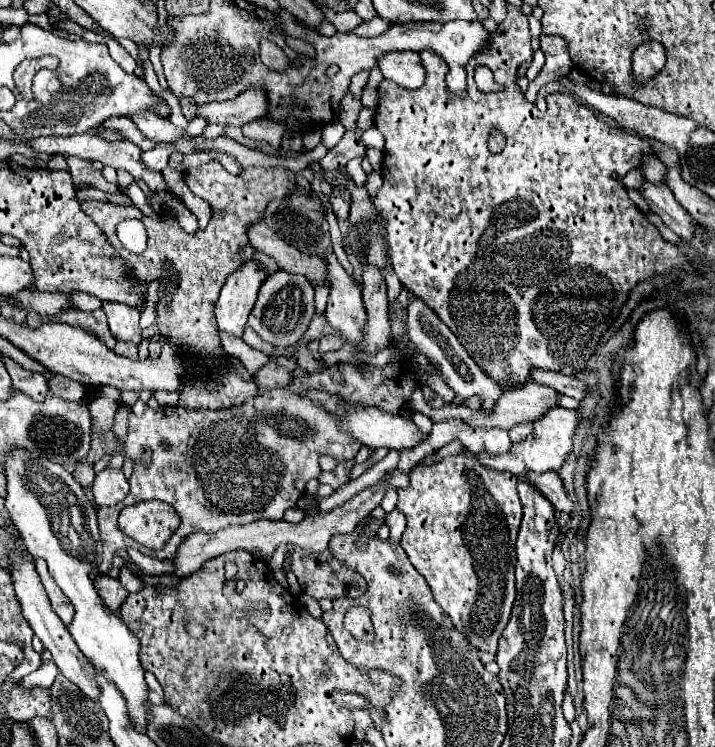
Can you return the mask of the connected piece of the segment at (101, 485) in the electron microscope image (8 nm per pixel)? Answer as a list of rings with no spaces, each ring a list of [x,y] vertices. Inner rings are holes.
[[[104,468],[102,472],[98,472],[92,486],[96,508],[120,504],[126,498],[128,488],[128,480],[120,468]]]

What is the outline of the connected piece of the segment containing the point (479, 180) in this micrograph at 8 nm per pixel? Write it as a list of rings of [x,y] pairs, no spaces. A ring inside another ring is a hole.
[[[506,2],[506,18],[502,24],[498,24],[498,30],[490,32],[488,36],[488,46],[472,60],[466,64],[468,80],[466,80],[466,96],[460,98],[456,94],[450,94],[446,88],[446,74],[448,74],[448,64],[432,50],[420,52],[422,64],[426,68],[426,84],[418,90],[406,90],[396,86],[390,80],[382,80],[378,86],[378,108],[374,114],[374,124],[376,128],[384,134],[386,138],[386,148],[384,148],[384,184],[378,190],[374,202],[378,204],[382,216],[386,218],[388,226],[388,244],[390,244],[390,262],[402,284],[410,290],[416,292],[436,314],[438,318],[456,334],[460,344],[466,348],[470,358],[480,366],[480,370],[490,376],[494,382],[504,386],[506,390],[518,388],[530,380],[530,374],[534,370],[554,370],[562,374],[578,374],[586,368],[586,362],[592,358],[600,336],[610,328],[610,324],[618,318],[618,312],[622,310],[624,302],[628,300],[630,292],[638,282],[650,280],[654,274],[668,274],[672,268],[680,268],[690,276],[698,274],[696,264],[690,260],[688,254],[684,254],[678,246],[666,242],[658,228],[646,220],[646,216],[638,210],[638,206],[628,198],[628,192],[620,180],[614,180],[612,174],[626,176],[632,168],[638,168],[642,164],[642,158],[646,154],[652,154],[652,146],[648,140],[632,136],[618,126],[610,126],[606,120],[600,120],[594,116],[590,108],[584,104],[576,102],[568,94],[548,94],[546,104],[548,108],[540,112],[532,102],[524,98],[524,92],[516,84],[516,72],[518,66],[533,58],[533,49],[530,48],[530,28],[528,28],[528,18],[520,10],[520,6],[508,4]],[[476,66],[488,66],[494,72],[494,80],[502,82],[500,92],[480,92],[474,84],[474,68]],[[492,128],[500,128],[508,144],[500,154],[492,154],[488,150],[488,136]]]

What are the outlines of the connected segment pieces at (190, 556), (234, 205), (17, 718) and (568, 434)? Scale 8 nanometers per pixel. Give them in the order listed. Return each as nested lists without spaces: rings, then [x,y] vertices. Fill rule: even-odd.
[[[392,470],[390,476],[386,478],[386,482],[378,482],[376,486],[372,488],[366,488],[362,490],[360,494],[356,494],[352,500],[348,500],[346,504],[326,512],[326,514],[316,514],[316,516],[306,516],[302,522],[298,524],[290,524],[290,522],[272,522],[272,520],[256,520],[248,526],[228,526],[228,528],[222,528],[214,534],[206,534],[206,532],[196,532],[192,536],[188,536],[188,540],[184,540],[184,544],[180,544],[178,552],[176,552],[176,560],[174,560],[174,566],[176,566],[176,576],[184,578],[196,570],[202,568],[202,564],[210,558],[216,558],[220,554],[226,554],[226,552],[232,552],[232,550],[248,550],[248,552],[254,552],[254,550],[260,550],[264,562],[268,562],[274,554],[274,550],[280,546],[280,544],[292,544],[292,546],[300,546],[304,550],[310,550],[310,552],[322,552],[328,548],[328,542],[334,534],[348,534],[352,532],[364,518],[370,516],[370,512],[380,504],[382,496],[386,494],[388,488],[406,488],[408,486],[408,474],[400,472],[400,470]]]
[[[210,160],[200,168],[190,168],[184,180],[196,196],[210,202],[214,212],[210,226],[196,234],[186,234],[176,220],[166,222],[164,218],[150,218],[144,216],[136,206],[122,206],[110,200],[82,202],[82,208],[88,216],[92,216],[92,220],[96,220],[96,224],[108,236],[110,244],[118,250],[118,256],[124,258],[138,282],[150,284],[152,280],[162,278],[162,300],[156,304],[156,324],[160,326],[160,332],[168,336],[170,342],[204,352],[214,362],[226,362],[226,358],[220,356],[222,346],[214,318],[218,292],[224,286],[226,276],[242,264],[238,250],[248,242],[246,226],[262,218],[262,212],[270,200],[286,198],[292,194],[294,174],[290,170],[278,168],[246,168],[242,170],[242,174],[234,176],[218,160]],[[128,218],[142,220],[146,230],[150,232],[150,242],[142,254],[124,252],[116,236],[116,226]]]
[[[14,686],[6,696],[6,712],[14,722],[26,722],[36,716],[52,720],[52,704],[48,688],[34,688],[32,692],[22,692],[20,686]]]
[[[552,408],[548,414],[544,414],[540,420],[534,422],[534,432],[522,442],[515,443],[506,454],[496,456],[486,452],[480,452],[476,460],[484,468],[494,468],[494,470],[508,470],[516,476],[522,476],[524,472],[548,472],[548,470],[558,470],[570,456],[572,452],[572,436],[576,432],[576,426],[580,422],[580,412],[578,410],[566,410],[566,408]]]

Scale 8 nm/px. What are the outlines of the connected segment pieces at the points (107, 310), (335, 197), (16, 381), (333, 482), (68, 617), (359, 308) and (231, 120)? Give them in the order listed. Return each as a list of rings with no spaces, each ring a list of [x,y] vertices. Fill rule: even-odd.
[[[104,302],[102,310],[108,318],[110,332],[116,340],[128,340],[134,344],[142,342],[142,330],[138,326],[140,312],[136,312],[136,308],[118,302]]]
[[[334,188],[332,194],[330,194],[330,204],[332,204],[332,210],[336,214],[336,218],[342,222],[348,218],[348,212],[350,212],[350,196],[348,192],[342,192],[340,188]]]
[[[2,356],[2,362],[12,378],[12,386],[22,390],[24,394],[32,396],[34,400],[44,400],[46,392],[48,392],[48,382],[40,376],[40,374],[34,374],[34,372],[28,372],[24,370],[18,362],[14,362],[10,356]]]
[[[344,460],[344,462],[338,462],[338,468],[330,474],[320,474],[318,476],[318,482],[328,482],[334,490],[338,490],[340,486],[348,484],[350,482],[350,470],[354,466],[354,460]]]
[[[36,558],[34,564],[36,564],[36,572],[40,574],[40,580],[42,580],[42,584],[44,584],[46,592],[48,592],[48,598],[50,598],[50,604],[52,604],[54,612],[56,612],[56,614],[60,616],[60,620],[68,626],[68,624],[72,622],[72,618],[74,618],[74,606],[70,604],[70,600],[64,596],[64,592],[62,592],[62,590],[56,586],[56,582],[52,580],[52,576],[50,576],[44,560],[42,560],[42,558]]]
[[[332,250],[326,252],[324,262],[330,282],[326,318],[340,336],[356,344],[362,340],[362,330],[367,320],[364,304],[361,302],[361,289],[353,277],[338,264]]]
[[[246,88],[234,100],[210,102],[198,108],[198,116],[206,118],[210,124],[218,122],[224,126],[244,126],[268,110],[268,98],[262,88]]]

